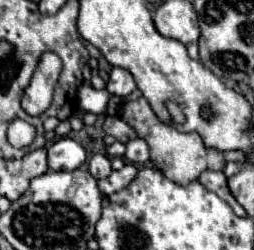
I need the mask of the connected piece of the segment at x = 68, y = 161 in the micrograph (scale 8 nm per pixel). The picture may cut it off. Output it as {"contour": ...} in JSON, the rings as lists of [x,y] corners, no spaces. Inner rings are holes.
{"contour":[[[61,138],[49,146],[49,168],[51,170],[77,170],[85,162],[87,154],[83,146],[71,138]]]}

